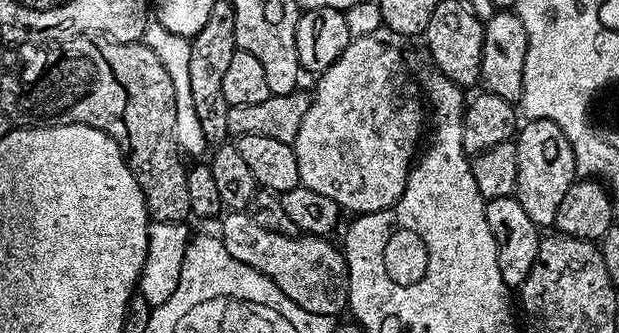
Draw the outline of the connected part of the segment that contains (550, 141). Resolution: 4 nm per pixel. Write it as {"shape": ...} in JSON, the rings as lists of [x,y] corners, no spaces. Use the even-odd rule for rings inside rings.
{"shape":[[[532,118],[524,121],[518,127],[517,137],[514,139],[517,148],[517,189],[514,198],[519,201],[521,208],[533,224],[540,228],[554,227],[557,220],[557,208],[565,192],[577,180],[575,173],[575,153],[565,140],[565,132],[553,124],[553,120]]]}

